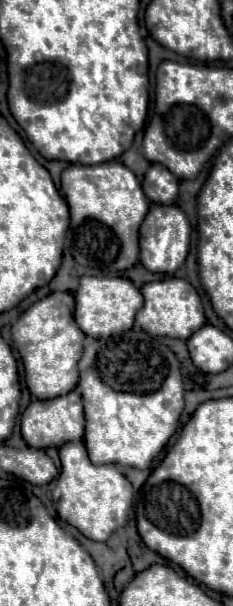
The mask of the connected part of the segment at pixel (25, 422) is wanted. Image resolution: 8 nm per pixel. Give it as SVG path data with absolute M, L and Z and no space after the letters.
M75 390L53 400L33 400L21 416L21 434L31 448L49 448L61 446L63 442L81 440L83 432L85 432L83 404L81 396Z

